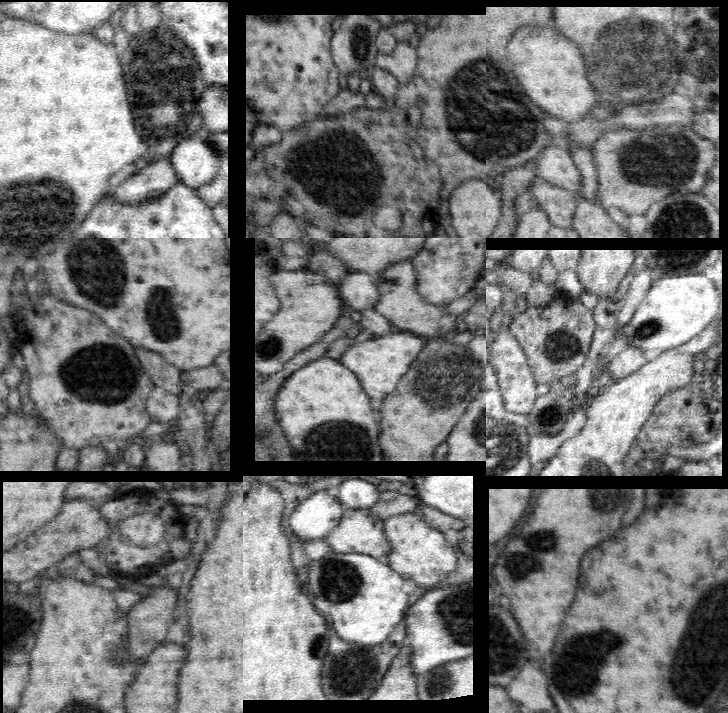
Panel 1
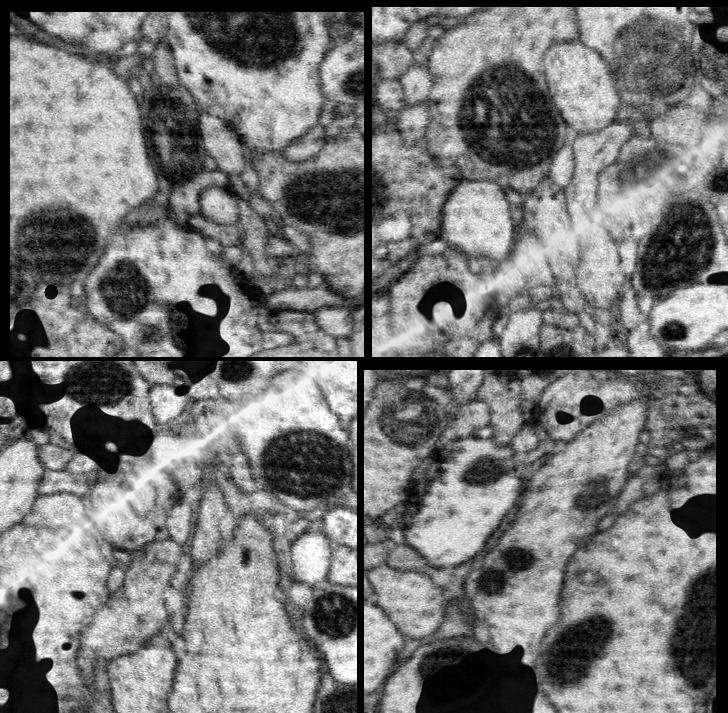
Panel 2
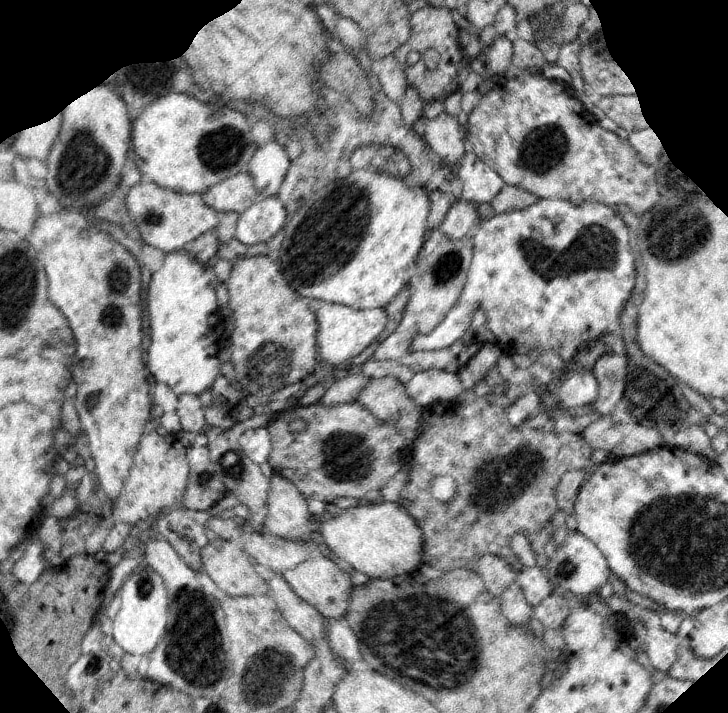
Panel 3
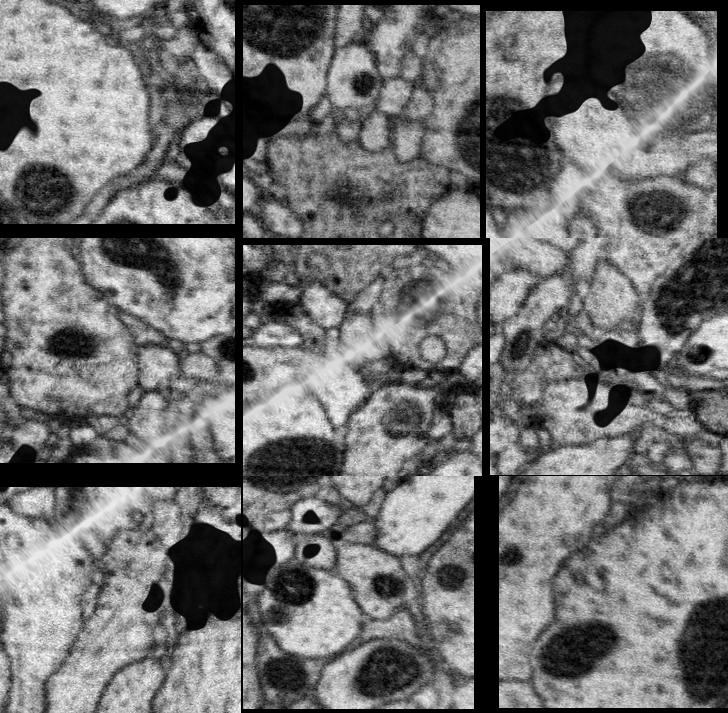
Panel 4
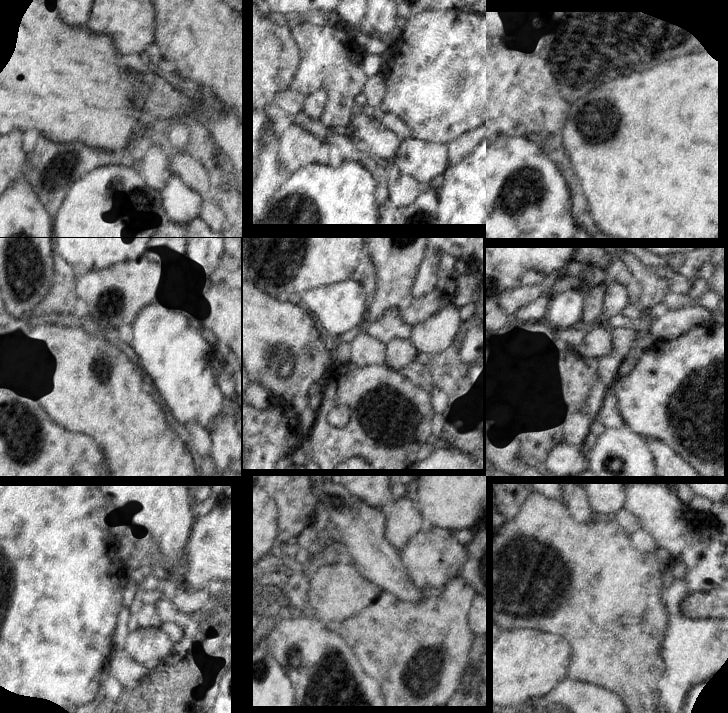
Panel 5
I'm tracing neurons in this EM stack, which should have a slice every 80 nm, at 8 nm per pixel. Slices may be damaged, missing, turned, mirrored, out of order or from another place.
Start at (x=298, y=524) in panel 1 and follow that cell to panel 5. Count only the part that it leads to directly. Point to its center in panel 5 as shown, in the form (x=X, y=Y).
(x=180, y=203)

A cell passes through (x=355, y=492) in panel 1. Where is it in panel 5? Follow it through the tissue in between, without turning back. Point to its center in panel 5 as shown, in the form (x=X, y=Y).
(x=204, y=248)

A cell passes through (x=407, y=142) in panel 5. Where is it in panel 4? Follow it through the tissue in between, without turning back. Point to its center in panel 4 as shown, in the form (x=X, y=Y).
(x=159, y=365)

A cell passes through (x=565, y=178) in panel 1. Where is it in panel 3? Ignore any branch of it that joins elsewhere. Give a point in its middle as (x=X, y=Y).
(x=342, y=638)

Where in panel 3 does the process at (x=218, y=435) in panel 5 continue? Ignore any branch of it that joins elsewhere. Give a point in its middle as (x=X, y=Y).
(x=190, y=414)

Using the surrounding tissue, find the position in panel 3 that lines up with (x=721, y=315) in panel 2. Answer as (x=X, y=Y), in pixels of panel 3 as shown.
(x=130, y=626)

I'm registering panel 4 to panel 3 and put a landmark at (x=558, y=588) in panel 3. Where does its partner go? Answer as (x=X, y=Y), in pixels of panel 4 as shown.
(x=384, y=71)

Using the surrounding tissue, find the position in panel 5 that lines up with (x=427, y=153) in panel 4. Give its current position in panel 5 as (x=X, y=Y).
(x=541, y=505)

